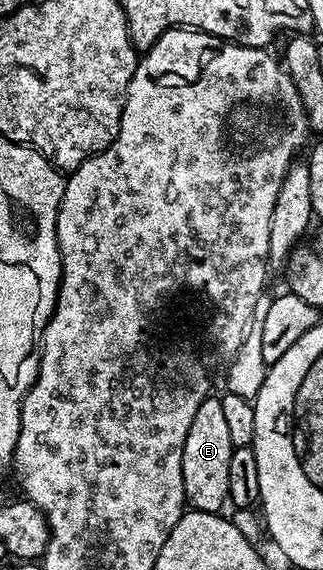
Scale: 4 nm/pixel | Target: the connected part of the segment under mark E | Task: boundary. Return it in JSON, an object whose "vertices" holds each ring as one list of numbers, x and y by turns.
{"vertices":[[217,395,207,396,204,402,200,402,200,410,192,417,192,426,188,429,188,438,184,438,184,494,186,503,196,512,217,512,223,511,222,507,227,507,230,495,228,494,228,469,232,463,234,453,234,443,230,437,228,426,224,419,224,406]]}

